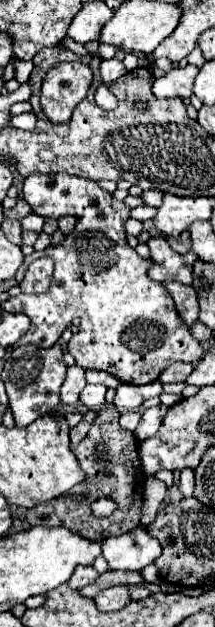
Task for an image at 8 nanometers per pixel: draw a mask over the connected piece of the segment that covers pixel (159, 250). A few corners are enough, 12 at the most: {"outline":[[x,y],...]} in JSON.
{"outline":[[162,236],[150,238],[152,280],[192,284],[194,252],[178,254]]}

